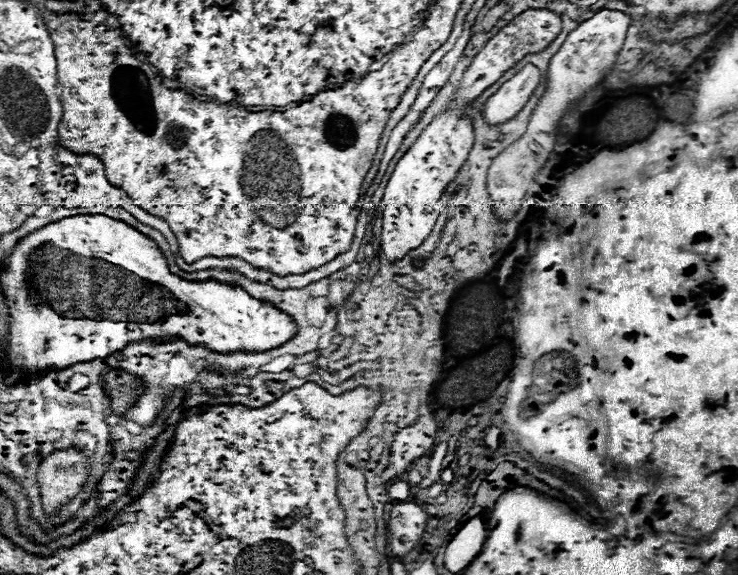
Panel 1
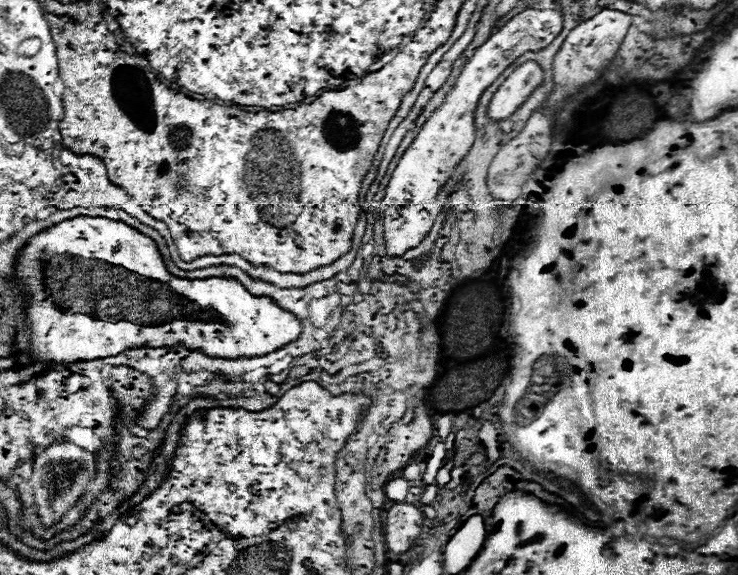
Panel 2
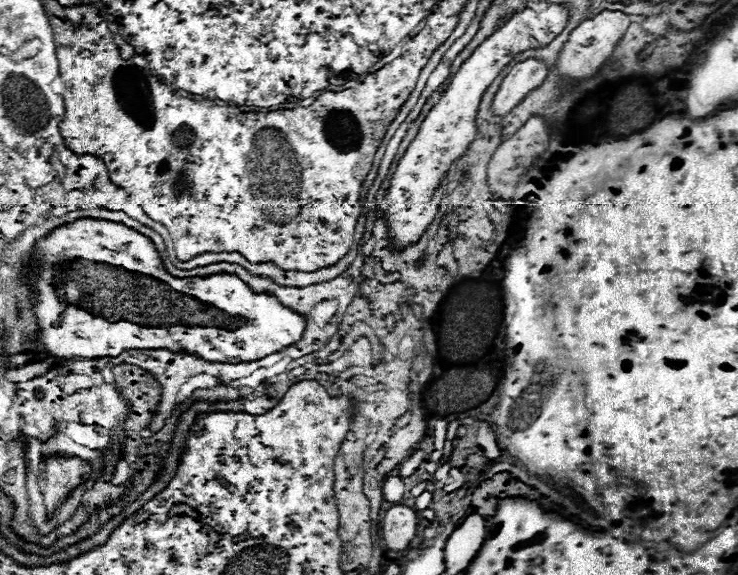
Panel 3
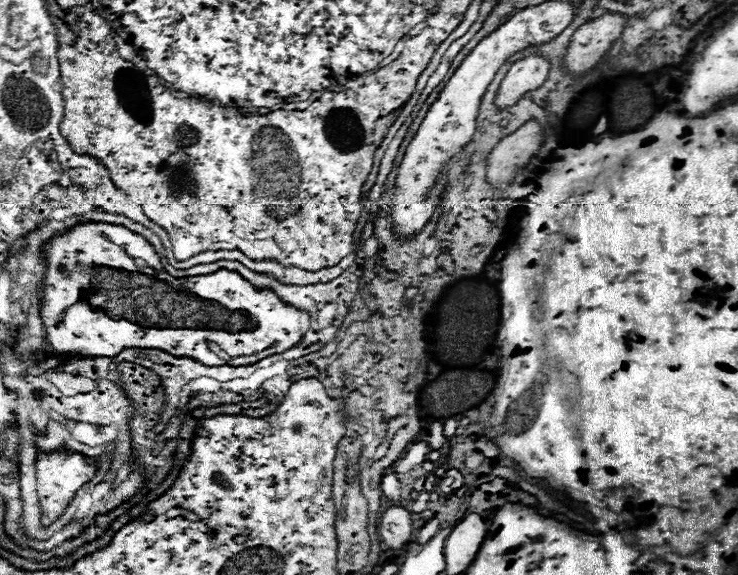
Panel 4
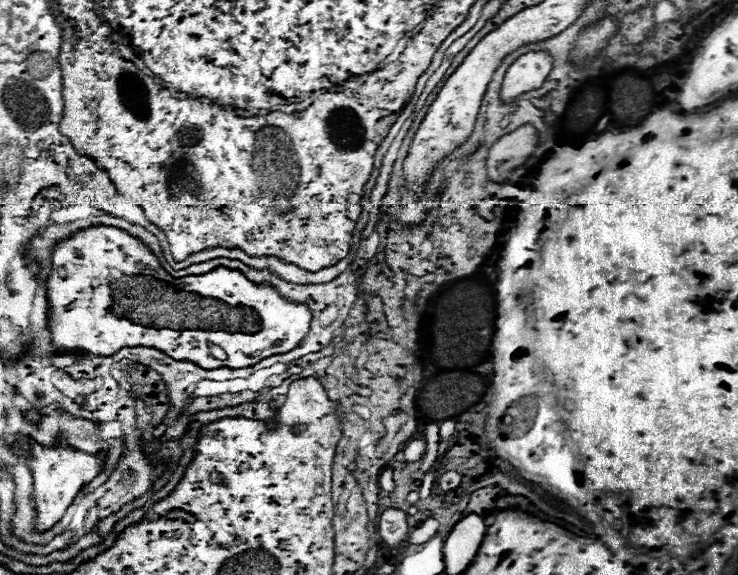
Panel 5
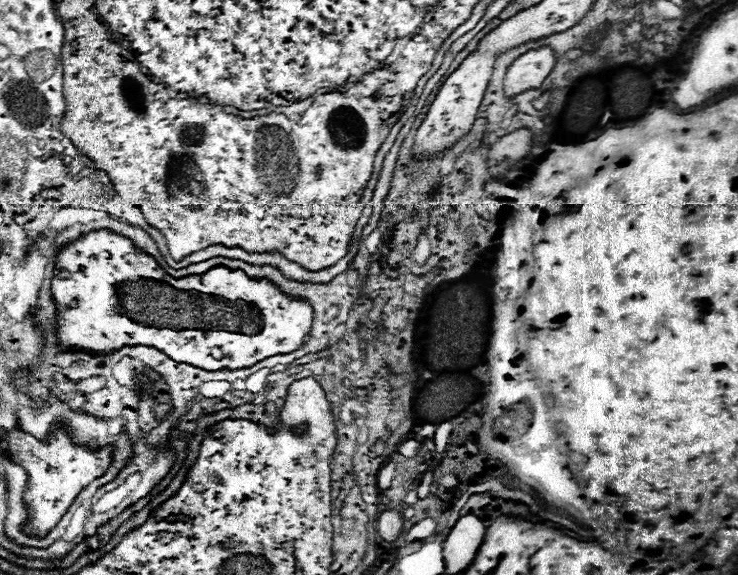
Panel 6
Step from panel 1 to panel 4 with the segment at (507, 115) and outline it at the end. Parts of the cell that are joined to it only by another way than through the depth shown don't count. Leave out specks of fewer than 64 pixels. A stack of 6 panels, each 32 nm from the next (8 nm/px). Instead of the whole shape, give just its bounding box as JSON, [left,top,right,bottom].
[496,56,550,110]

